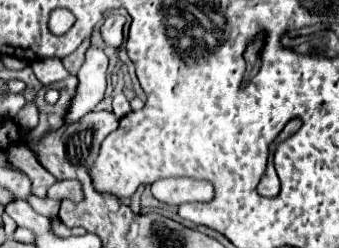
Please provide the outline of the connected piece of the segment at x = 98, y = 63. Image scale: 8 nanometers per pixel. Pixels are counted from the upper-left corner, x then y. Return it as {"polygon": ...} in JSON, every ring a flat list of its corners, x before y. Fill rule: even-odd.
{"polygon":[[90,45,86,51,84,65,78,73,78,87,76,95,72,97,68,111,64,115,64,125,70,125,90,113,104,97,106,91,106,69,108,69,108,57,104,51,96,45]]}

